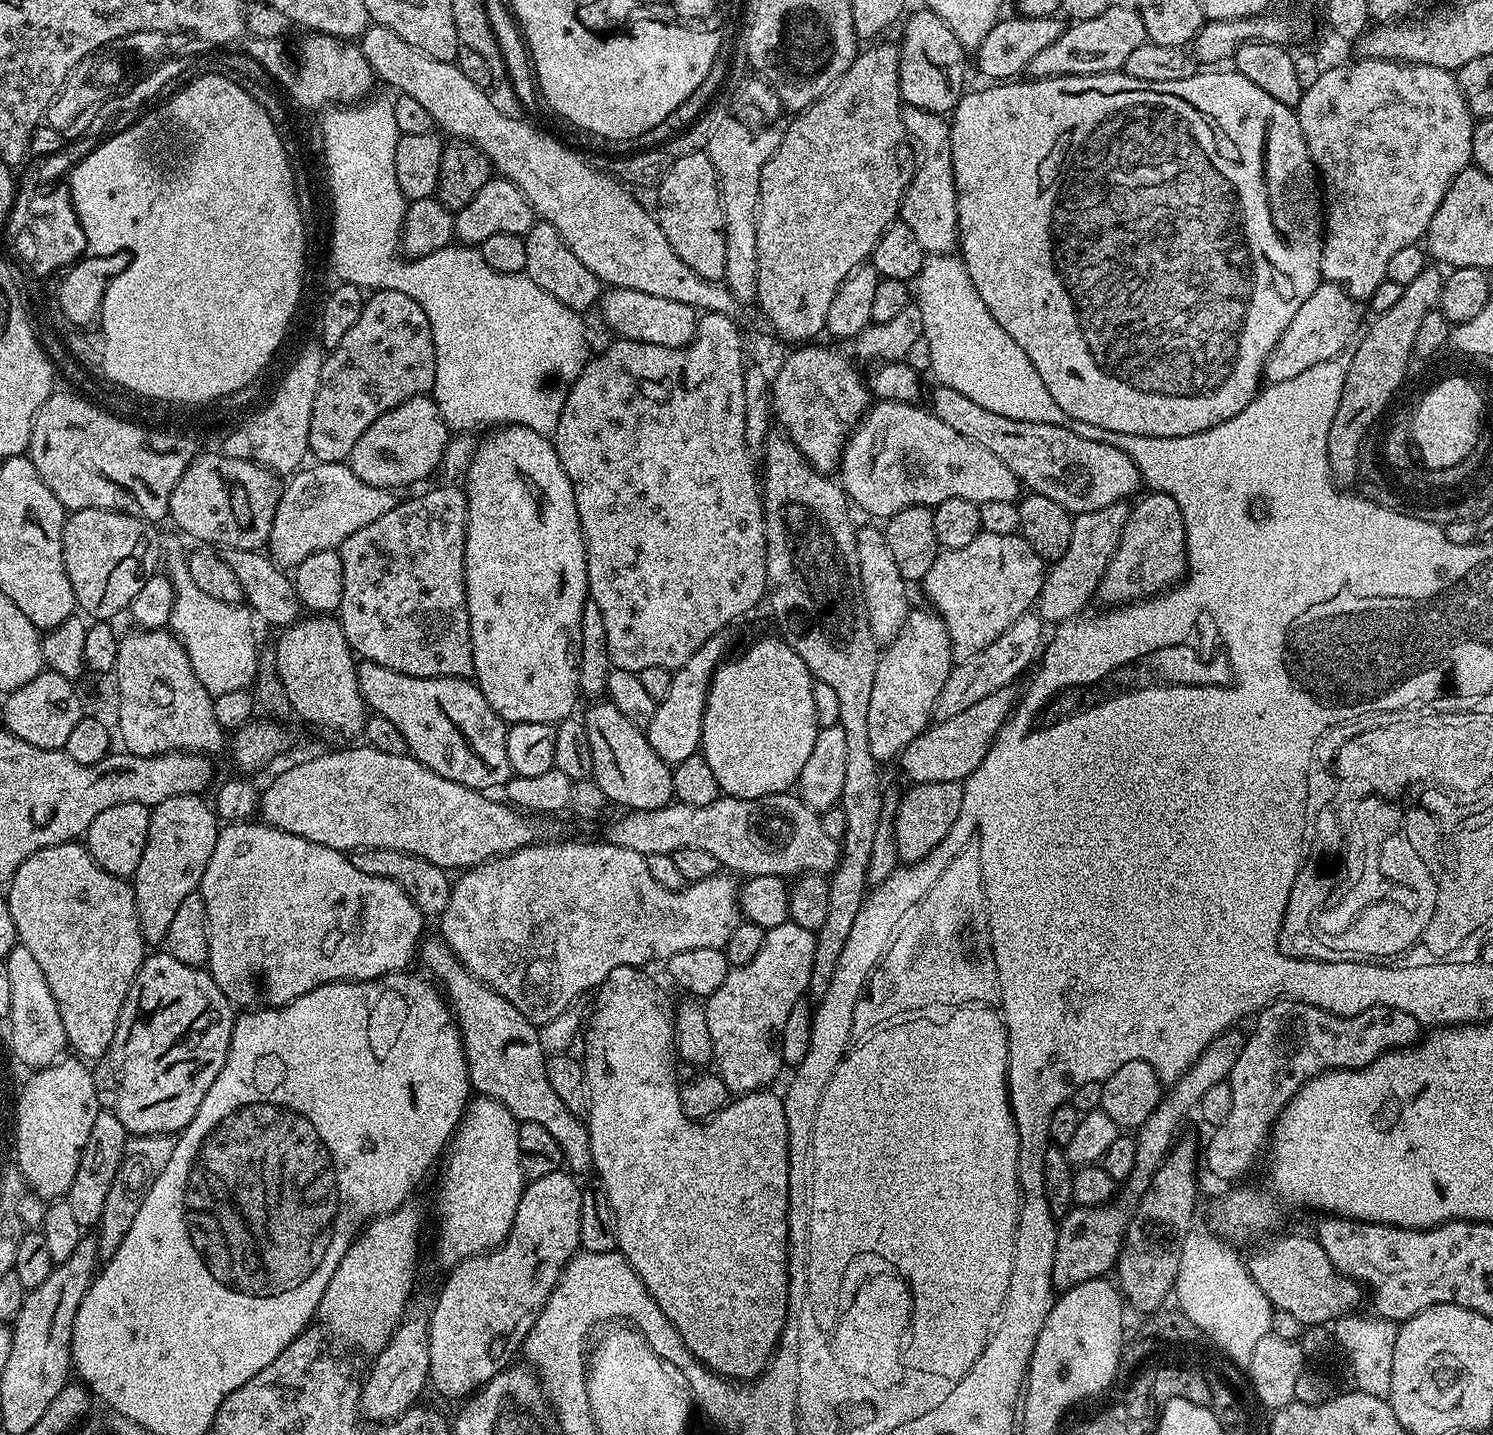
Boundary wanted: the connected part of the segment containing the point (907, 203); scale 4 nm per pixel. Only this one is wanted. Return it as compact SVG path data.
M905 107L903 113L909 137L918 145L918 159L914 164L912 181L908 183L900 203L899 219L903 220L906 226L910 226L914 238L918 238L918 246L922 246L925 253L948 254L958 244L950 124L943 115L935 112Z

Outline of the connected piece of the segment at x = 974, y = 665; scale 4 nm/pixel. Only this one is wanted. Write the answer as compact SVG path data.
M1033 611L1024 612L1023 616L1016 619L1014 623L1007 627L1002 634L990 642L985 650L980 650L973 657L959 661L953 665L951 674L946 680L942 691L935 703L933 719L945 720L957 714L962 714L969 706L974 706L975 702L980 702L982 698L992 694L995 690L1009 687L1028 666L1035 663L1042 648L1044 637L1042 638L1042 627L1044 622L1037 613Z

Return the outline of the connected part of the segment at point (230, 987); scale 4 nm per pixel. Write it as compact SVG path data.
M228 822L218 834L218 842L214 846L214 854L210 854L208 872L202 874L199 886L200 897L206 902L206 918L208 919L208 962L207 971L212 973L214 982L226 994L226 998L240 1010L257 1008L281 1008L294 998L306 994L323 984L332 984L335 980L373 980L388 972L398 972L409 967L418 952L418 945L425 935L426 917L418 910L416 903L398 886L398 882L387 880L381 876L362 874L358 866L345 853L322 846L318 842L310 842L306 838L298 838L289 832L273 828L263 822Z

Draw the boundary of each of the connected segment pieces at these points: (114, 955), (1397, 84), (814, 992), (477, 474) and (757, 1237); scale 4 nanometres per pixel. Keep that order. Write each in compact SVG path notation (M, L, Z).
M69 842L43 848L27 856L13 874L6 891L10 918L14 918L19 943L34 954L38 966L42 966L42 974L46 974L50 994L54 994L58 1014L62 1014L68 1048L85 1061L101 1060L110 1042L114 1042L122 1002L126 1002L132 979L138 974L146 955L131 883L125 877L102 870L83 843Z
M1355 58L1349 64L1336 64L1333 68L1325 67L1318 82L1304 89L1300 105L1295 108L1298 122L1302 126L1302 138L1306 138L1306 146L1313 164L1316 165L1319 183L1322 185L1322 208L1324 211L1324 234L1322 254L1320 255L1320 275L1329 284L1342 286L1357 302L1367 301L1378 290L1382 281L1388 279L1386 265L1390 258L1402 246L1420 244L1427 237L1428 227L1442 206L1442 198L1454 178L1463 168L1472 164L1472 126L1474 117L1468 109L1466 98L1462 94L1457 77L1438 66L1425 64L1401 64L1398 60L1369 60Z
M776 434L769 435L762 449L762 455L765 456L764 472L762 468L762 503L764 506L764 537L766 538L766 554L768 555L766 558L766 582L768 583L766 605L768 604L773 618L776 619L777 626L780 627L779 635L782 639L796 651L798 658L802 658L802 662L806 662L806 666L812 671L813 677L819 683L830 686L830 690L834 690L835 696L838 697L839 726L846 734L846 779L842 782L842 794L840 795L840 803L838 805L846 814L846 832L844 839L840 841L840 861L836 863L836 869L828 876L830 907L828 913L826 913L826 922L822 922L822 926L816 932L814 966L810 970L810 982L808 983L807 991L809 997L819 998L826 994L826 990L830 990L830 978L834 978L834 966L838 966L838 958L842 955L842 946L846 946L846 938L850 938L850 930L854 927L854 918L858 918L858 910L864 905L865 895L870 888L868 883L870 850L874 847L874 834L878 831L882 798L886 788L885 785L880 785L881 765L874 758L874 754L870 754L870 734L866 731L866 714L870 710L870 693L874 691L874 670L878 670L881 649L878 647L878 641L870 630L870 622L868 621L866 606L864 605L862 582L858 574L857 525L855 523L852 524L852 516L848 513L848 508L850 509L848 495L846 495L843 487L835 479L829 478L825 473L818 472L815 468L810 467L806 457L798 450L798 446L794 446L794 442L790 442L788 437L783 434L777 434L777 436Z
M505 424L497 427L484 441L475 445L472 461L468 463L466 479L462 487L468 497L468 521L466 522L466 550L464 551L464 585L466 606L470 614L470 638L474 654L474 682L482 690L486 702L509 725L522 722L546 722L557 725L577 711L576 699L582 693L578 682L578 662L582 646L582 610L588 595L588 559L584 535L580 529L578 506L574 498L574 486L556 453L555 443L549 437L538 434L521 424Z
M618 966L614 970L610 970L610 974L606 974L606 978L600 983L599 988L595 989L596 1005L590 1008L590 1015L586 1020L586 1031L583 1033L584 1040L584 1056L582 1055L582 1063L586 1070L586 1082L588 1083L588 1111L586 1113L586 1123L588 1133L590 1134L590 1150L592 1151L592 1166L595 1175L600 1175L599 1183L602 1185L604 1193L608 1195L608 1201L612 1207L612 1219L616 1226L616 1247L620 1255L628 1260L628 1265L638 1274L638 1278L642 1278L642 1282L646 1286L646 1290L654 1298L654 1302L658 1302L658 1306L662 1310L662 1314L666 1314L666 1318L670 1318L672 1325L678 1330L678 1334L682 1338L682 1342L686 1342L686 1346L694 1354L694 1358L699 1360L705 1368L709 1368L711 1372L715 1372L718 1376L723 1376L733 1382L751 1382L756 1377L761 1376L768 1367L768 1361L771 1360L776 1345L780 1342L780 1335L786 1326L786 1318L788 1317L788 1298L790 1295L790 1287L788 1288L788 1272L790 1276L790 1257L788 1254L788 1109L785 1101L780 1100L772 1093L772 1090L761 1090L759 1092L745 1092L737 1095L735 1099L724 1105L721 1112L716 1112L707 1122L697 1122L688 1120L686 1114L680 1105L680 1090L678 1087L678 1079L672 1073L672 1060L674 1061L674 1026L672 1025L672 1017L674 1015L674 1004L668 1001L668 996L647 976L647 971L641 970L639 967L631 968L630 966Z

